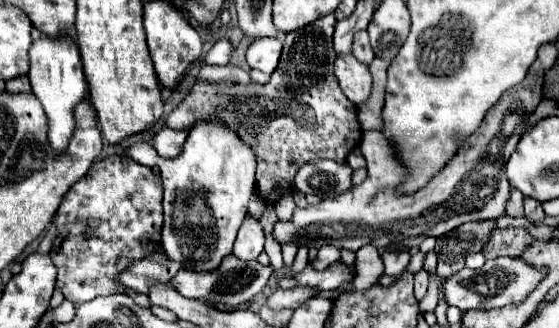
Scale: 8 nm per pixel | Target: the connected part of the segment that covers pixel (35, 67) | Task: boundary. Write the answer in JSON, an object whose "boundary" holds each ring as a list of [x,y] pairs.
{"boundary":[[[42,37],[40,41],[34,41],[30,47],[30,73],[28,79],[32,83],[32,93],[38,97],[38,101],[44,107],[46,119],[48,119],[48,143],[54,153],[64,153],[68,149],[68,143],[76,129],[76,107],[90,97],[88,83],[84,79],[82,71],[82,59],[80,49],[76,41],[72,39],[50,39]]]}

